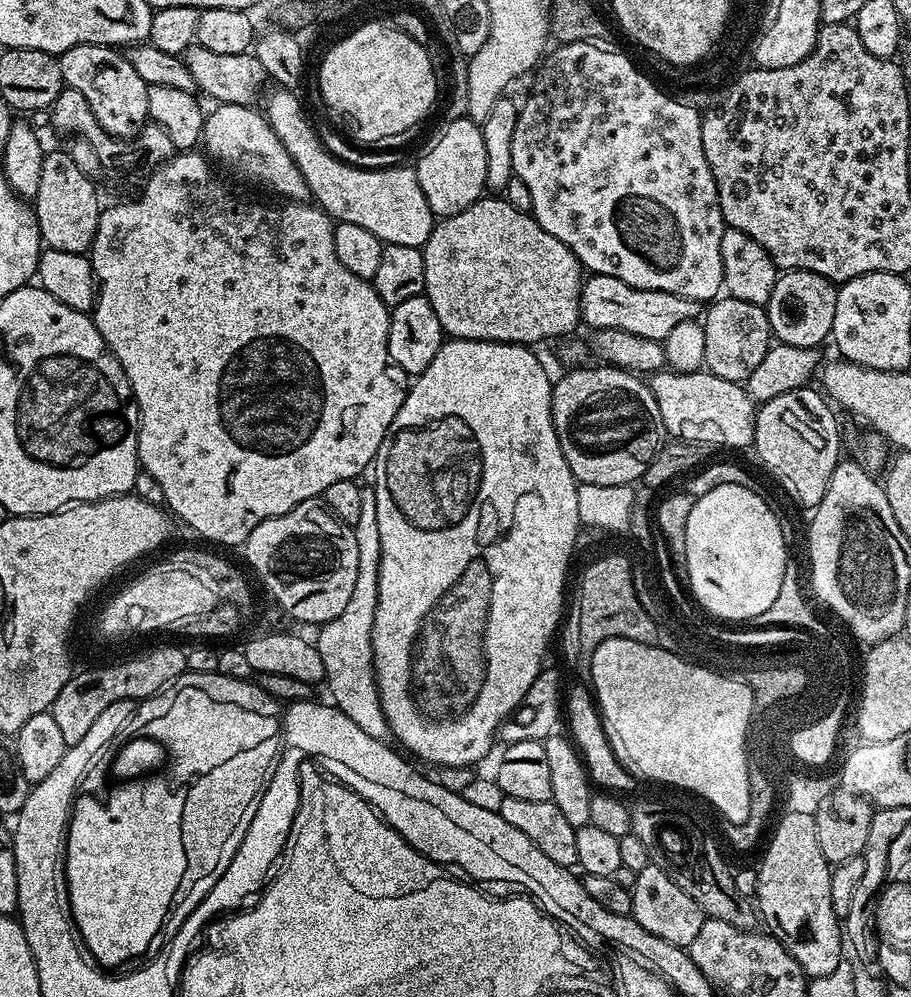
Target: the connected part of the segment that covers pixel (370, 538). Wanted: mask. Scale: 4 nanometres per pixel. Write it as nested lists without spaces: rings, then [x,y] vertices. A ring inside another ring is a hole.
[[[372,486],[361,487],[362,507],[358,522],[352,528],[354,542],[358,542],[358,578],[354,582],[354,590],[346,601],[342,614],[330,622],[319,625],[314,643],[318,650],[318,658],[322,658],[324,667],[323,683],[328,684],[331,703],[355,722],[362,734],[370,734],[370,738],[378,738],[385,742],[393,739],[390,726],[386,722],[386,714],[382,710],[382,702],[376,685],[374,670],[374,650],[372,649],[372,627],[374,626],[374,610],[378,610],[378,566],[382,558],[382,542],[378,535],[378,506],[376,490]]]

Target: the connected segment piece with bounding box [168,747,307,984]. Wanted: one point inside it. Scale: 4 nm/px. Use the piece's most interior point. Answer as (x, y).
(245, 879)

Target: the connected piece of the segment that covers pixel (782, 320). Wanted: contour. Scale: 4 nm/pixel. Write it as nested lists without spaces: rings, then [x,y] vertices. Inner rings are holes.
[[[801,268],[781,271],[766,305],[773,337],[781,344],[820,348],[823,340],[827,341],[832,334],[836,289],[837,285],[822,274],[814,274]]]

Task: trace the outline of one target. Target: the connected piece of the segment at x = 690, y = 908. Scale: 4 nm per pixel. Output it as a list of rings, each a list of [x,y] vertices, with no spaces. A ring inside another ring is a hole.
[[[654,862],[636,873],[635,884],[630,891],[632,918],[655,937],[686,950],[690,942],[694,942],[698,930],[702,930],[706,917],[698,902],[694,902],[694,898],[690,898],[690,894],[686,894],[686,890],[682,890],[682,886],[678,886],[678,882],[674,882],[674,878]]]

